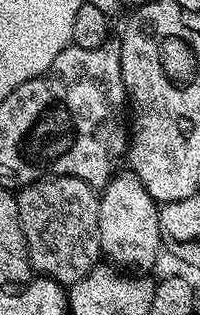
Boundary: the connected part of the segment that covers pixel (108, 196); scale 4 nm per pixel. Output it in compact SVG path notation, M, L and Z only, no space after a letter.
M131 171L117 172L99 194L98 235L101 254L113 266L124 271L152 271L156 256L162 253L160 243L160 205L142 187L142 179Z

